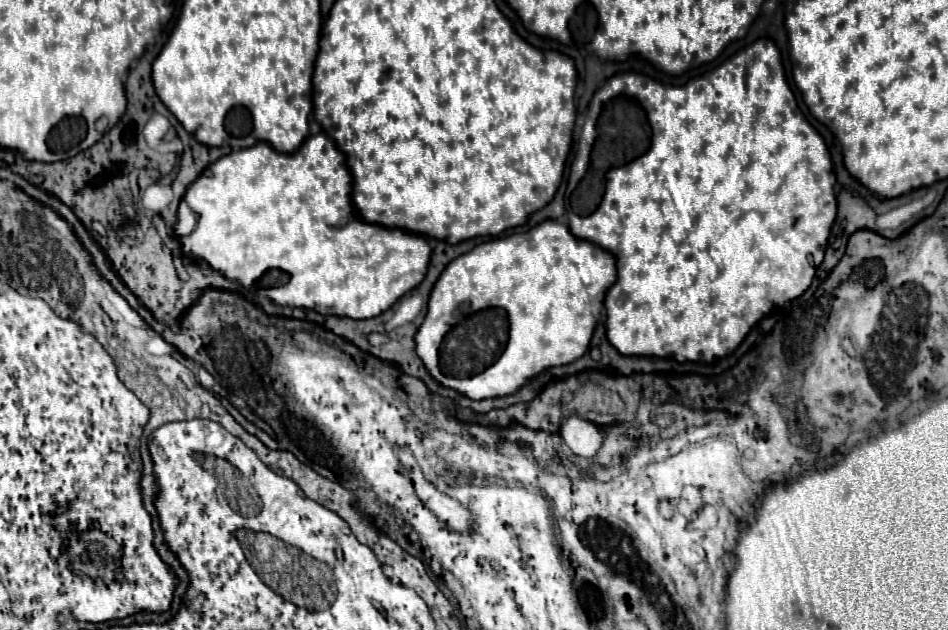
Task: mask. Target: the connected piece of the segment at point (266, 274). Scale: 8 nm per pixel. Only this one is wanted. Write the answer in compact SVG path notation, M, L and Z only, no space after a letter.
M317 134L305 140L305 144L293 152L293 154L283 154L277 152L273 148L269 148L269 144L261 142L255 144L251 148L243 148L239 152L231 152L223 158L219 158L217 162L213 162L211 166L207 166L205 174L201 174L187 190L185 198L179 204L179 216L177 216L177 224L175 224L175 236L181 242L183 254L191 260L205 260L209 262L209 266L217 272L221 272L227 278L237 280L241 286L271 298L275 304L279 306L291 306L291 308L309 308L315 310L319 314L333 314L333 316L347 316L347 318L375 318L381 312L389 310L405 292L417 288L421 284L421 280L427 274L427 266L429 266L429 258L431 258L431 246L427 236L415 234L415 232L407 232L401 228L385 228L379 224L369 224L365 222L359 212L355 210L353 202L351 202L351 188L353 188L353 178L351 172L345 164L345 154L337 148L337 144L333 144L331 136L325 134Z

